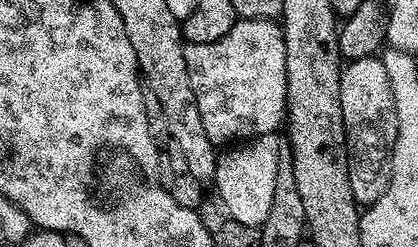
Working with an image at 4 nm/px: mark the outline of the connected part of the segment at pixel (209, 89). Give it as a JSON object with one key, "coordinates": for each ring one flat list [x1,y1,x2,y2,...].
{"coordinates":[[239,19,233,29,221,37,221,41,187,43,183,52,185,65,189,69,189,81,197,97,197,109,201,109,201,125,205,125,205,133,212,143,222,145,246,141,280,130,287,109,287,70,283,29,278,22,270,19]]}

